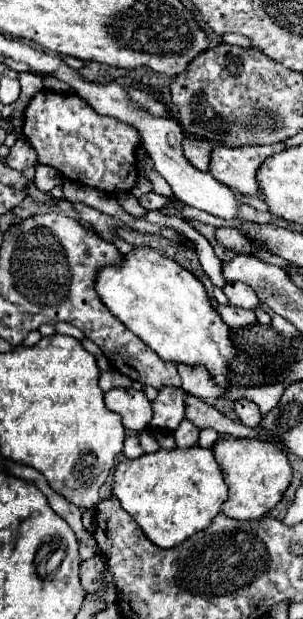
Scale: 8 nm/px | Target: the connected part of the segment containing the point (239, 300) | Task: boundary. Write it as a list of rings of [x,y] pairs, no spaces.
[[[228,282],[224,288],[224,294],[228,296],[232,306],[240,306],[240,308],[256,308],[258,306],[258,296],[256,292],[242,282]]]

